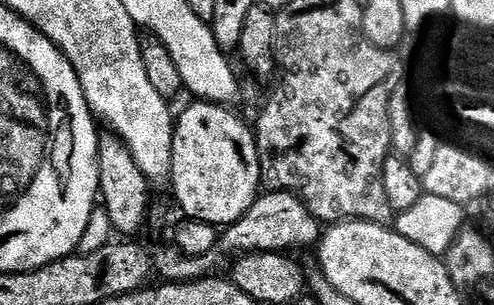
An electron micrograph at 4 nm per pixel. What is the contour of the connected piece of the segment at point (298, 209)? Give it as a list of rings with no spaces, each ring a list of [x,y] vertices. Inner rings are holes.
[[[283,191],[264,192],[240,219],[222,234],[222,250],[228,254],[245,252],[284,252],[287,246],[300,246],[317,237],[318,223],[295,195]],[[244,250],[244,251],[243,251]]]

